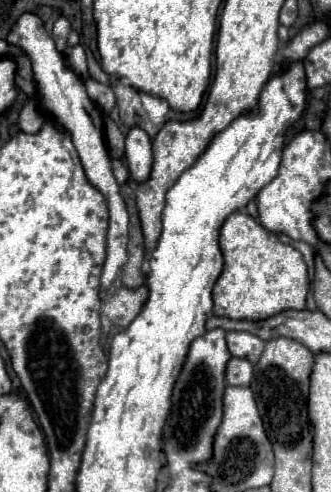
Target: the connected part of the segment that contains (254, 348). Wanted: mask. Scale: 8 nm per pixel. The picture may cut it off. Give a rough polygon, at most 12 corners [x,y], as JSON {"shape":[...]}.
{"shape":[[229,332],[231,356],[255,364],[265,342],[251,332]]}

